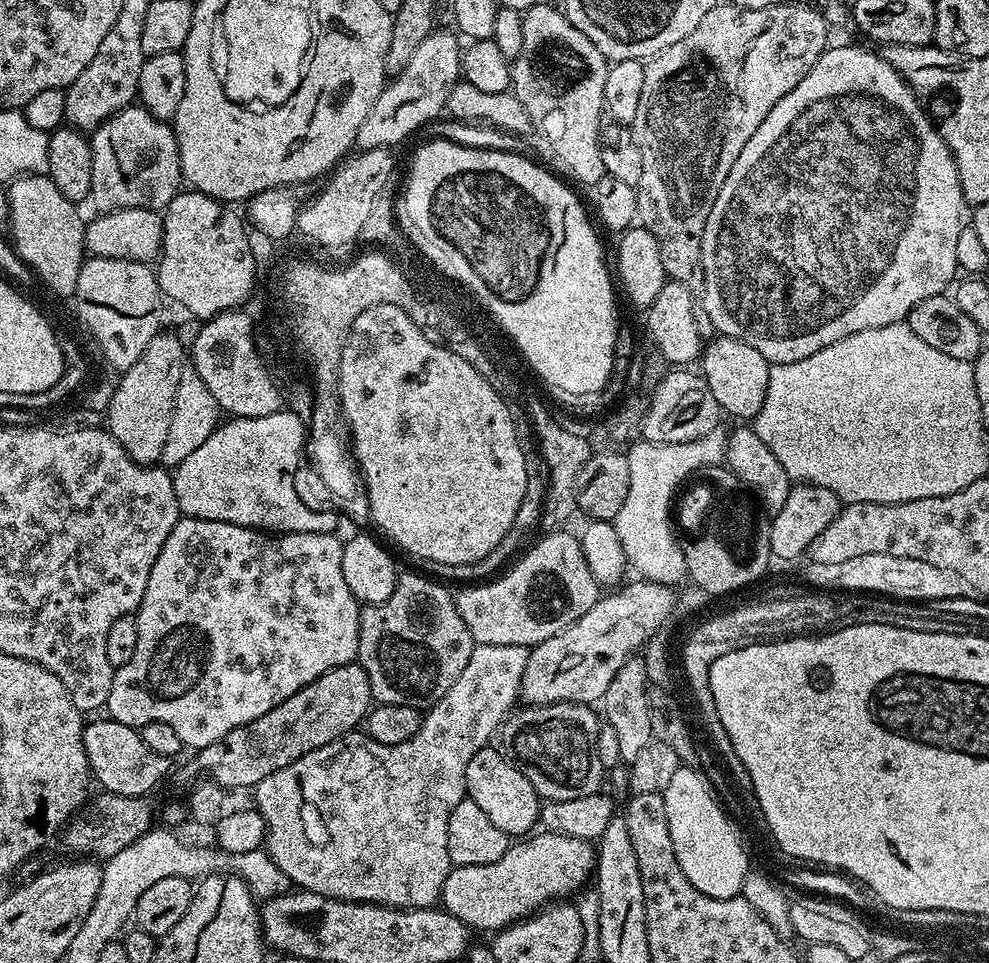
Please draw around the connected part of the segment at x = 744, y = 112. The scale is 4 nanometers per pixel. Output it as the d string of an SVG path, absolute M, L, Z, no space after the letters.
M717 2L714 10L710 10L710 14L706 14L706 18L702 18L702 22L698 22L698 26L694 26L694 30L686 34L686 38L682 38L682 42L674 42L674 46L666 46L666 50L662 50L645 63L646 78L642 81L642 98L638 101L638 114L630 125L634 142L638 142L638 154L642 154L642 178L638 178L636 183L638 198L636 215L642 227L658 242L658 254L662 260L665 277L686 286L686 290L690 290L692 297L696 298L693 299L694 322L698 325L701 341L707 342L717 335L716 328L710 322L710 314L706 314L703 299L700 299L704 295L702 234L706 230L706 218L710 218L710 210L714 210L718 190L722 190L722 182L726 182L726 174L730 174L730 166L738 162L738 154L742 154L742 146L746 146L746 142L754 138L754 130L762 126L766 114L770 114L770 110L774 110L774 106L778 106L778 102L786 98L786 94L790 94L790 90L794 90L794 86L798 86L798 82L802 82L806 74L810 74L814 62L818 62L825 48L829 47L828 35L830 35L830 29L819 7L811 8L808 4L785 2L782 6L766 6L766 10L742 10L730 2Z

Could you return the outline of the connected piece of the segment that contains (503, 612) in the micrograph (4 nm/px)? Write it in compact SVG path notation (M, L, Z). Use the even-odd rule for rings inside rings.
M568 530L549 531L544 534L548 536L542 537L495 578L461 587L461 592L455 593L458 614L462 614L476 644L513 644L531 650L576 624L600 599L602 585L587 565L581 537L576 532L564 531Z

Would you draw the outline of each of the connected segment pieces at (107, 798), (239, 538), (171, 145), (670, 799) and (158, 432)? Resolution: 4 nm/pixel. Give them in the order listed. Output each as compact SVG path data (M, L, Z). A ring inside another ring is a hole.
M101 791L99 795L93 795L63 829L62 840L64 836L64 844L72 854L79 854L84 858L116 856L118 850L126 850L130 842L141 840L153 827L151 799L105 791Z
M181 515L174 530L170 530L170 538L166 538L166 546L162 546L154 562L154 570L150 570L146 594L142 594L140 607L134 613L138 622L138 646L134 649L134 658L130 658L126 666L115 669L110 698L106 705L107 715L137 730L150 722L166 722L181 738L185 749L199 750L210 746L210 742L218 742L218 738L226 738L230 730L238 730L238 726L246 726L254 722L254 718L262 718L262 714L274 710L278 702L286 702L286 698L298 694L298 690L314 682L314 678L343 664L353 663L358 650L361 605L354 598L354 594L350 594L350 586L346 586L346 577L342 575L344 546L341 537L338 537L339 535L331 532L269 534L263 530L243 528L230 522Z
M129 106L91 133L94 174L90 174L90 204L103 214L127 208L163 210L181 191L180 155L171 123L154 118L144 108Z
M681 766L674 772L674 778L663 785L662 795L666 802L670 842L674 842L674 854L678 858L678 866L682 866L682 874L686 874L686 878L690 878L702 894L710 894L710 898L741 895L750 871L750 857L740 852L738 838L732 836L730 827L733 820L718 799L707 775Z
M161 330L156 333L154 338L142 350L138 362L134 366L123 369L124 376L114 384L113 396L110 398L109 412L106 415L106 431L130 454L134 462L145 466L152 466L157 463L166 446L166 437L170 435L170 418L174 414L174 398L178 394L178 382L180 374L186 364L186 344L176 336L171 336L167 330Z

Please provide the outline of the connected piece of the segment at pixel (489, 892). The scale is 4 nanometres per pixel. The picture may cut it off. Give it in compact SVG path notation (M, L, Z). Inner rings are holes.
M546 831L536 835L513 843L498 862L486 866L453 867L440 892L443 911L454 914L454 918L468 925L469 929L481 928L487 934L495 934L553 902L572 898L570 896L587 880L589 883L593 879L597 851L593 841Z

